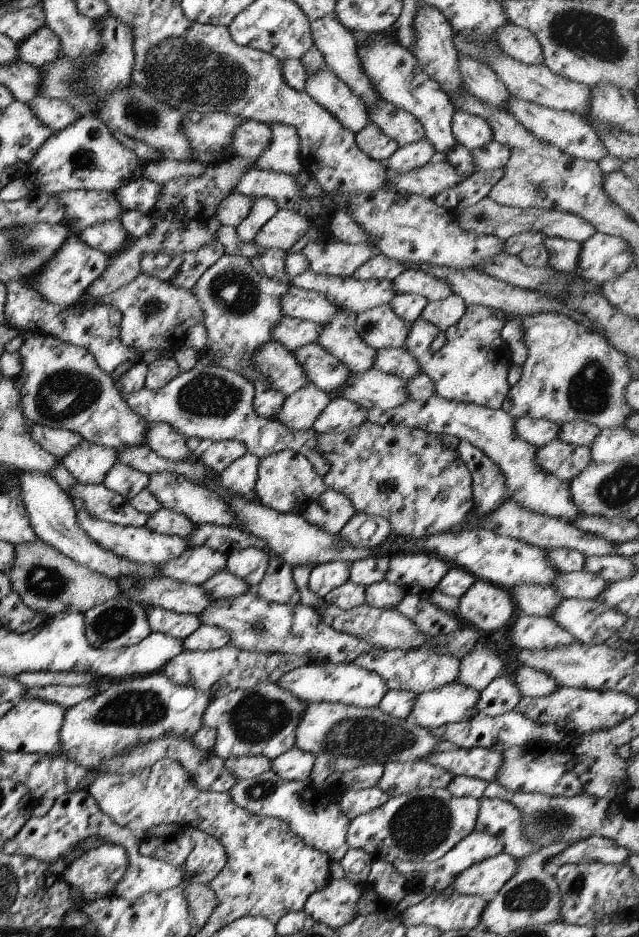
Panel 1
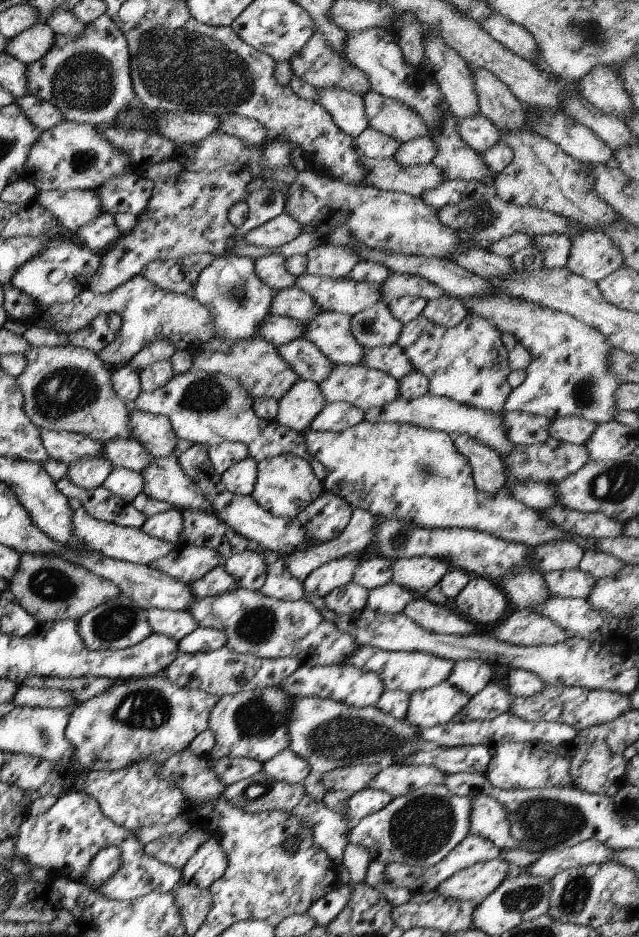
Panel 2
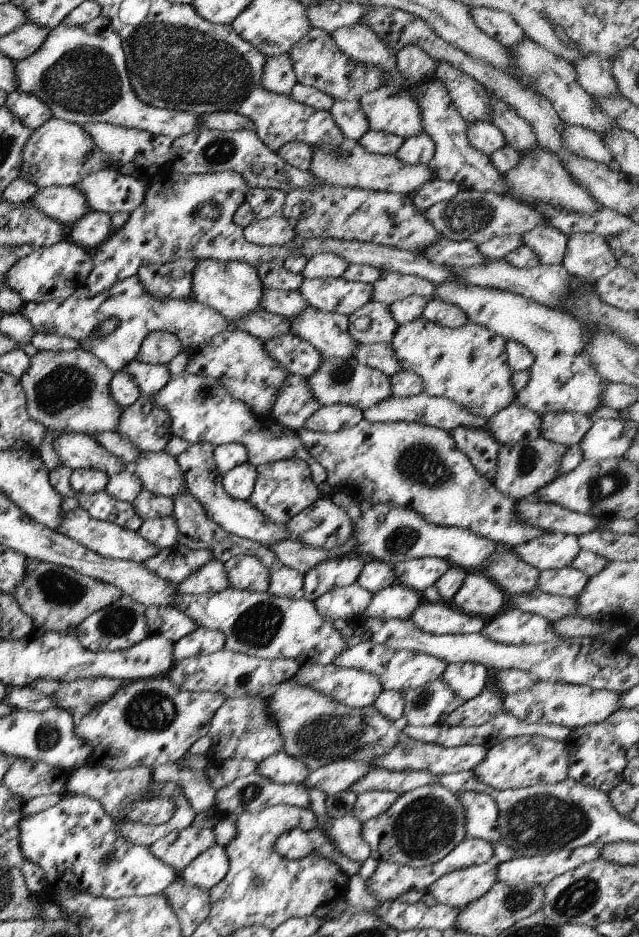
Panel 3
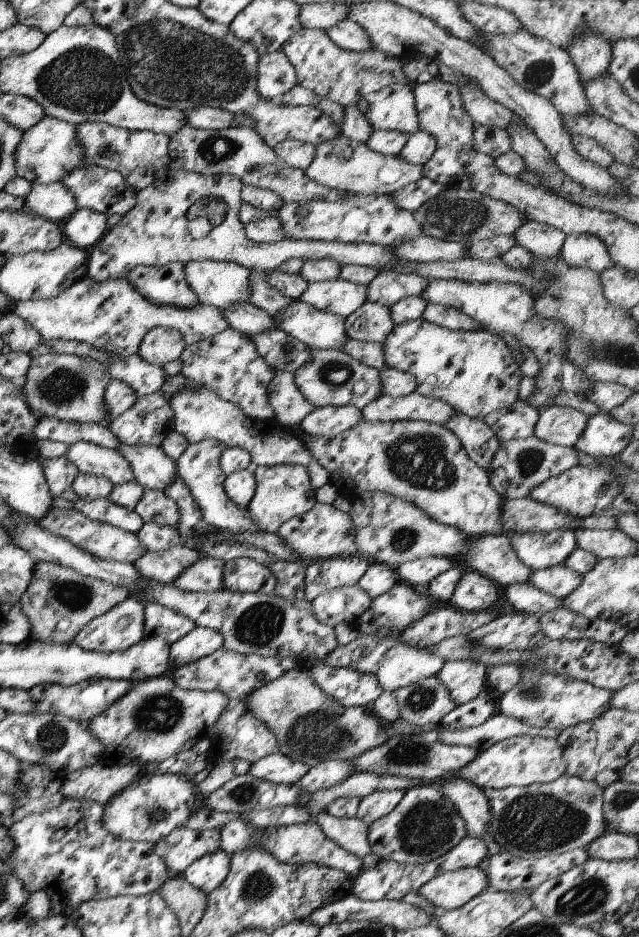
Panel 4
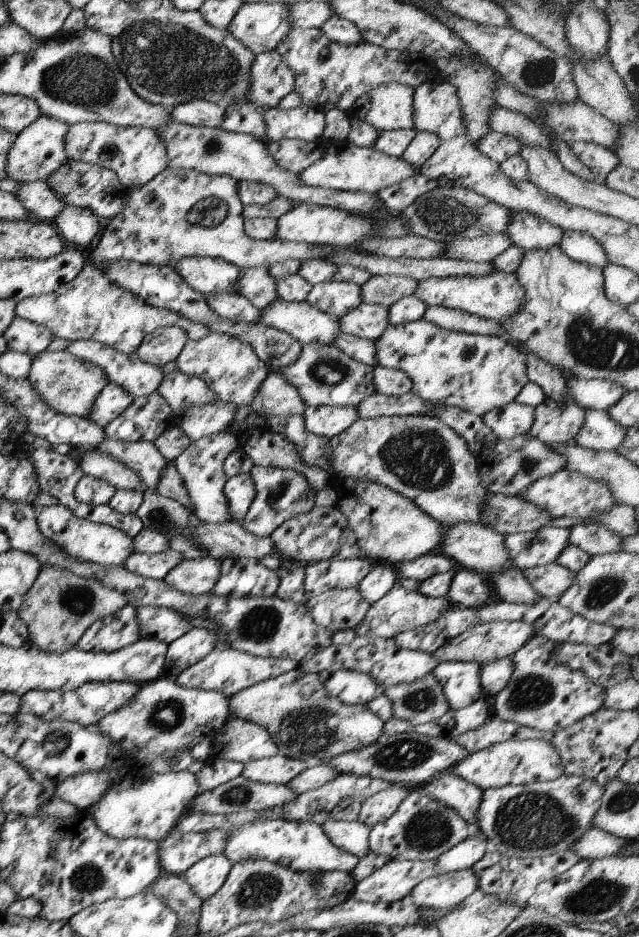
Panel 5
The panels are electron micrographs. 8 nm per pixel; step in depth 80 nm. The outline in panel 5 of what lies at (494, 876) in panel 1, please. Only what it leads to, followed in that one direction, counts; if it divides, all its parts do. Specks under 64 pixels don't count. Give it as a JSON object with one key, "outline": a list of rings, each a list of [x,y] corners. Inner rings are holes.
{"outline":[[[469,869],[429,877],[418,882],[408,894],[417,909],[449,912],[465,898],[477,895],[476,876]]]}

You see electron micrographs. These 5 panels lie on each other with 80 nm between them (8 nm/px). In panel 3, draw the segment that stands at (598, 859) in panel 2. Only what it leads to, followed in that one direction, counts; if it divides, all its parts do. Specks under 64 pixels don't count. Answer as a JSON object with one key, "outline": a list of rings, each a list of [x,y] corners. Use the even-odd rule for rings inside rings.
{"outline":[[[597,844],[583,845],[574,849],[559,849],[545,855],[533,855],[530,857],[515,856],[508,861],[497,862],[495,880],[508,887],[521,884],[546,885],[550,879],[559,876],[564,872],[573,870],[583,863],[598,859],[600,856],[600,846]]]}

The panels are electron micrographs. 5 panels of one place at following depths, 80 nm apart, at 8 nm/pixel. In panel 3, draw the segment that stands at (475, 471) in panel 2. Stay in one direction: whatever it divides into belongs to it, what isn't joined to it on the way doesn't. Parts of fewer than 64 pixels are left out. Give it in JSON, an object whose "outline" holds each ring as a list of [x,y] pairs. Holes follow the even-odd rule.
{"outline":[[[454,426],[449,433],[459,449],[470,463],[490,483],[496,474],[496,456],[500,443],[498,443],[487,429],[474,426]]]}

